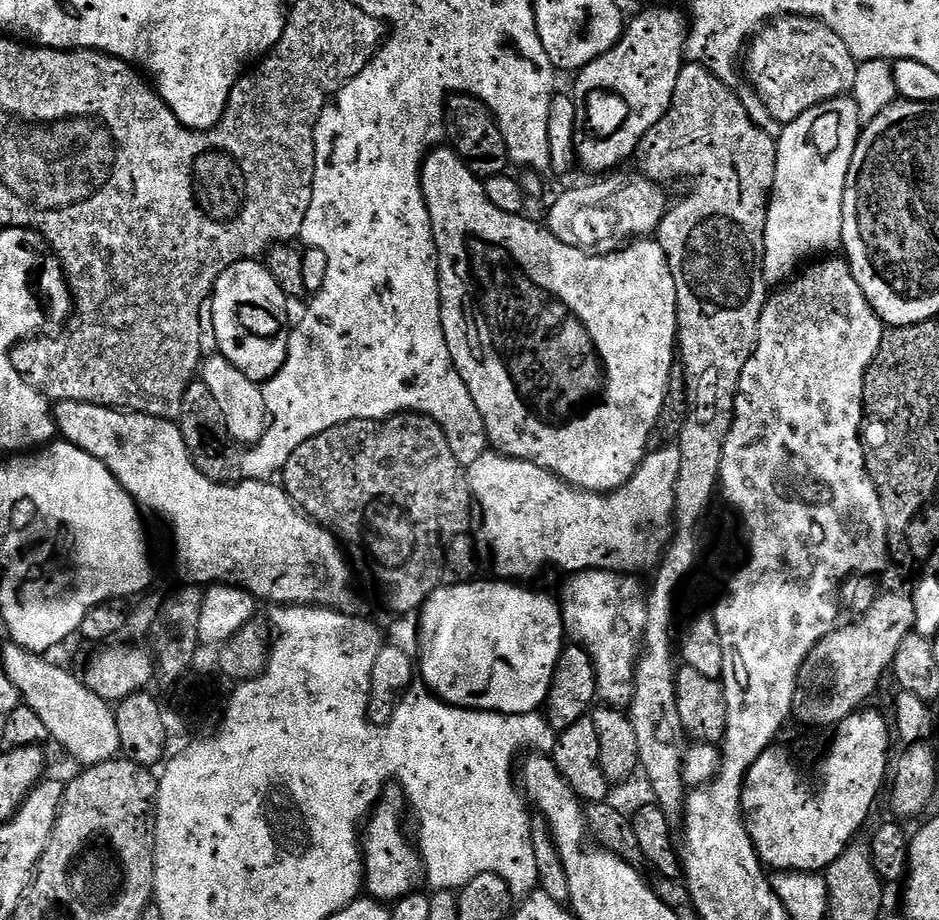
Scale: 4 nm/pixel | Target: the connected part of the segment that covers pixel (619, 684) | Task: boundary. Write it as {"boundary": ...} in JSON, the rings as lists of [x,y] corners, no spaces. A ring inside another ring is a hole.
{"boundary":[[[592,569],[569,575],[560,597],[561,616],[564,622],[565,635],[581,648],[585,648],[591,656],[595,672],[597,673],[597,697],[607,707],[623,707],[633,697],[633,680],[635,667],[640,657],[642,639],[646,619],[642,614],[641,607],[632,603],[638,592],[616,592],[613,585],[616,580],[622,580],[625,573],[606,571],[604,569]]]}

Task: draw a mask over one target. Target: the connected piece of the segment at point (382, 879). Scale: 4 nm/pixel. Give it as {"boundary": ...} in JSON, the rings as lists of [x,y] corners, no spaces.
{"boundary":[[[383,804],[375,809],[374,815],[367,821],[368,833],[365,831],[362,836],[366,892],[373,900],[395,902],[413,891],[414,886],[419,885],[416,883],[419,882],[420,876],[422,880],[422,856],[414,847],[413,841],[411,844],[404,837],[395,806]]]}

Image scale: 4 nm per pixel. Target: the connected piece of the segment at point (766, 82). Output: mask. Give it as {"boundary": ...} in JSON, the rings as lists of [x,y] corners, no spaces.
{"boundary":[[[805,16],[773,19],[751,37],[747,54],[752,84],[769,114],[781,125],[798,119],[815,104],[851,93],[858,67],[858,61],[831,29]]]}

